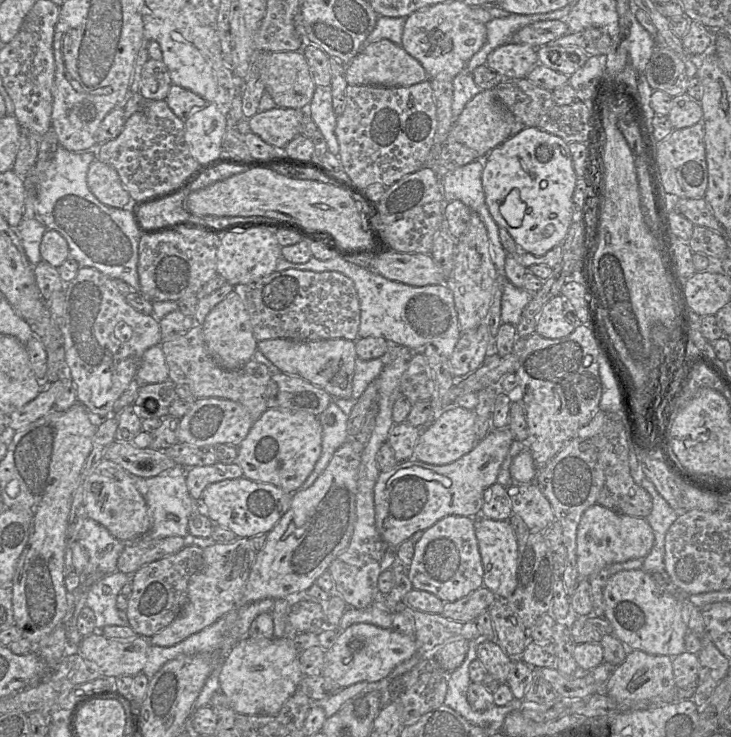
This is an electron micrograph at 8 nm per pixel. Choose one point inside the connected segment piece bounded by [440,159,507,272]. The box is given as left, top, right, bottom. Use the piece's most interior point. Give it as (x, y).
(464, 183)

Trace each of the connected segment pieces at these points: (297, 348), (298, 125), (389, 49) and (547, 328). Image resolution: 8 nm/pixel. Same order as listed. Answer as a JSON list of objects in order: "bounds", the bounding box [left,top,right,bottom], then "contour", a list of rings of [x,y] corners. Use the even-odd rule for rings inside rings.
[{"bounds":[257,338,357,398],"contour":[[[273,338],[258,341],[257,348],[281,372],[300,376],[323,388],[333,398],[352,398],[352,380],[357,357],[355,341],[341,338],[315,341]]]},{"bounds":[248,107,306,149],"contour":[[[276,107],[258,111],[248,122],[251,132],[277,149],[284,149],[291,140],[301,134],[304,111],[306,110]]]},{"bounds":[346,39,429,86],"contour":[[[388,39],[369,44],[346,65],[348,85],[412,86],[426,79],[429,78],[422,65],[401,45],[394,44]]]},{"bounds":[535,294,581,339],"contour":[[[559,294],[542,307],[535,332],[544,338],[558,339],[568,336],[581,324],[572,304]]]}]

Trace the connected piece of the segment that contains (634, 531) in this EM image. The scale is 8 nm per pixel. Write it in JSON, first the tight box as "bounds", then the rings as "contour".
{"bounds":[576,503,654,578],"contour":[[[595,503],[582,515],[576,533],[577,570],[580,578],[589,578],[615,563],[644,559],[654,545],[654,533],[644,518],[618,514]]]}

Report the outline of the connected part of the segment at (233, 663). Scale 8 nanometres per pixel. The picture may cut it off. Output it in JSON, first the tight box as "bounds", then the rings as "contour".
{"bounds":[219,638,304,716],"contour":[[[245,638],[227,654],[219,675],[219,685],[236,713],[275,716],[298,689],[299,682],[304,677],[299,652],[290,639]]]}

